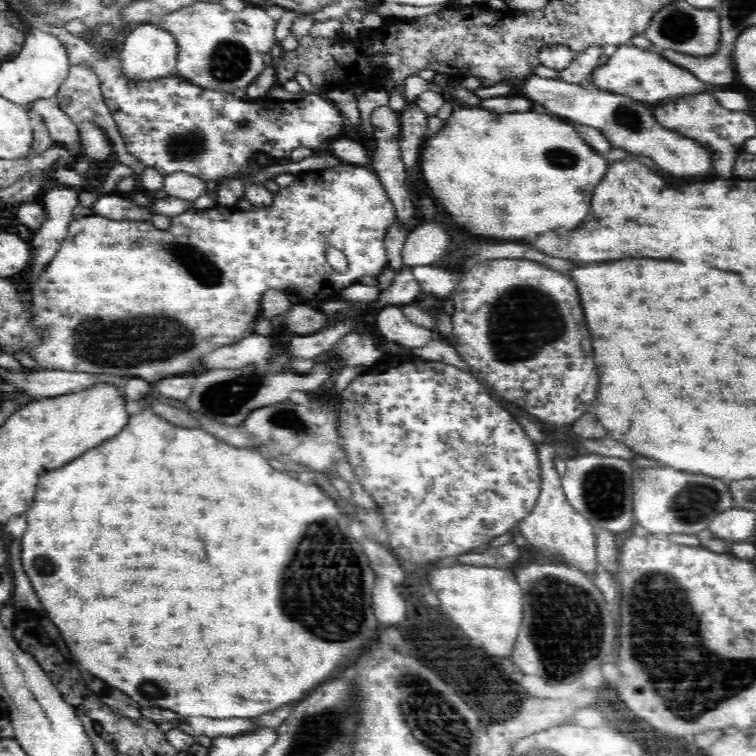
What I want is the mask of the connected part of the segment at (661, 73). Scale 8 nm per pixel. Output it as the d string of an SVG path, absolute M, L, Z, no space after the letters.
M624 44L610 50L607 62L593 70L591 86L629 96L640 102L666 102L670 96L695 95L706 92L706 88L710 92L710 86L706 86L703 80L694 78L694 74L682 65L668 60L659 49L642 49L638 45Z

